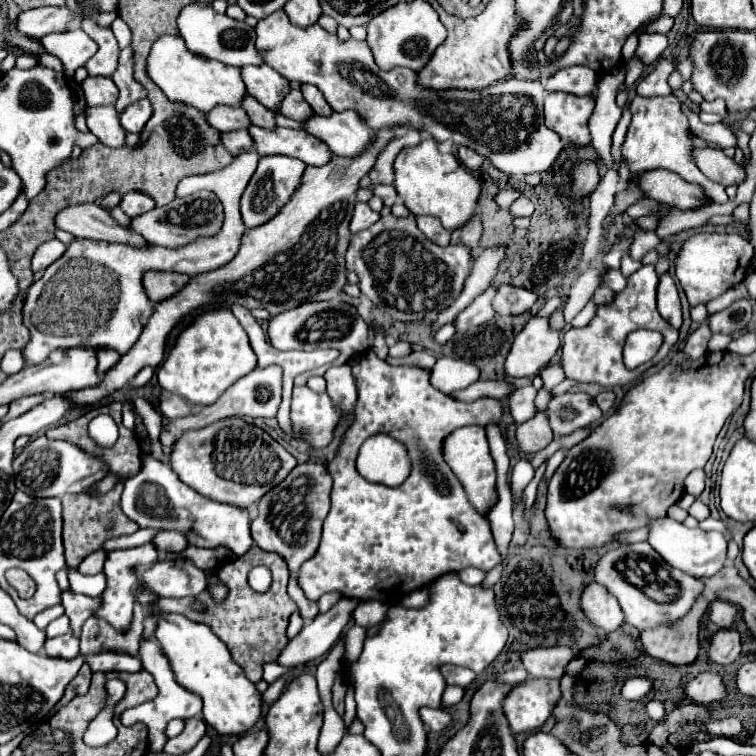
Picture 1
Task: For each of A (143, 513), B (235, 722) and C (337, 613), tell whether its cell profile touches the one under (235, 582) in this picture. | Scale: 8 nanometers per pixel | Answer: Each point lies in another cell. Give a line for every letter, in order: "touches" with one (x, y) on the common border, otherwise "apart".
A: touches (246, 552)
B: touches (216, 636)
C: touches (281, 650)

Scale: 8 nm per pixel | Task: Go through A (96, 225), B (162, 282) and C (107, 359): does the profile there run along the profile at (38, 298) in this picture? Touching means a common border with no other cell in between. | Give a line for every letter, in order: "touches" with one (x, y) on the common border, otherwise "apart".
A: touches (112, 242)
B: touches (158, 270)
C: touches (110, 348)

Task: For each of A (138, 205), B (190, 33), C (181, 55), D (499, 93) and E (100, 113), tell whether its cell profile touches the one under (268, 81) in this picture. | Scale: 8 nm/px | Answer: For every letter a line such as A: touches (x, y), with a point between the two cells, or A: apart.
A: apart
B: touches (253, 64)
C: touches (244, 81)
D: touches (277, 71)
E: apart

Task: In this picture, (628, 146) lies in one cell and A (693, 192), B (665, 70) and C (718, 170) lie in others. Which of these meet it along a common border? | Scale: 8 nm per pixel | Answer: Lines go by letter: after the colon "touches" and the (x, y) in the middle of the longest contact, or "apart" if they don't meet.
A: touches (681, 177)
B: touches (654, 95)
C: touches (703, 172)

